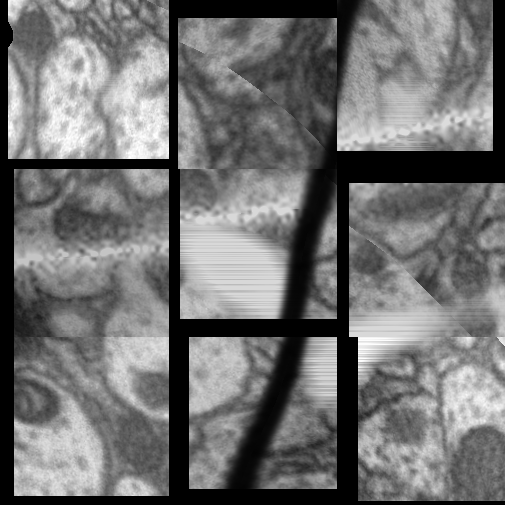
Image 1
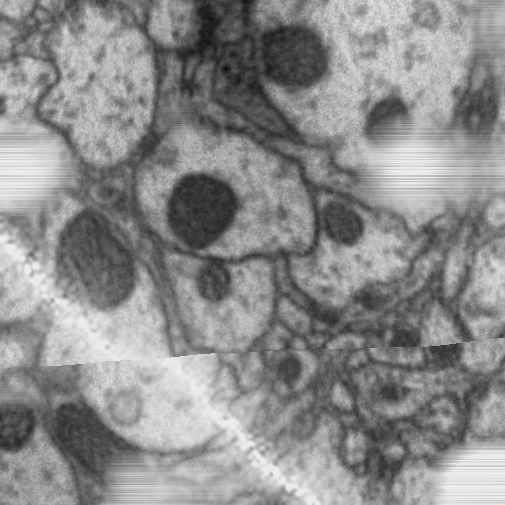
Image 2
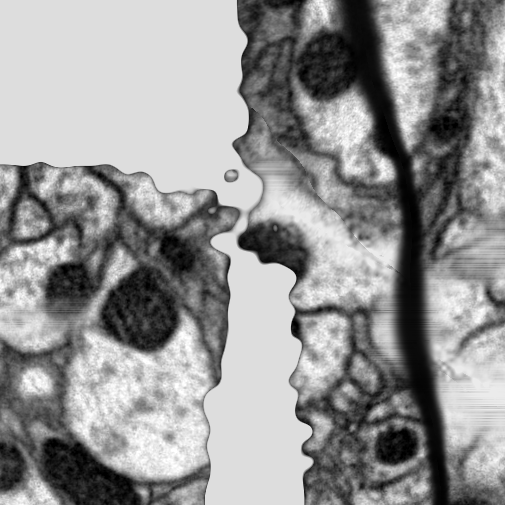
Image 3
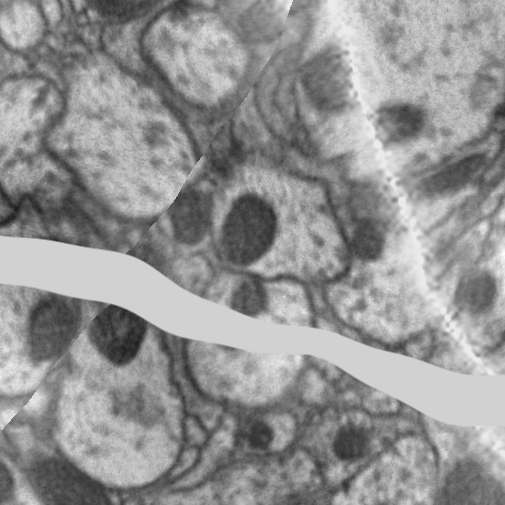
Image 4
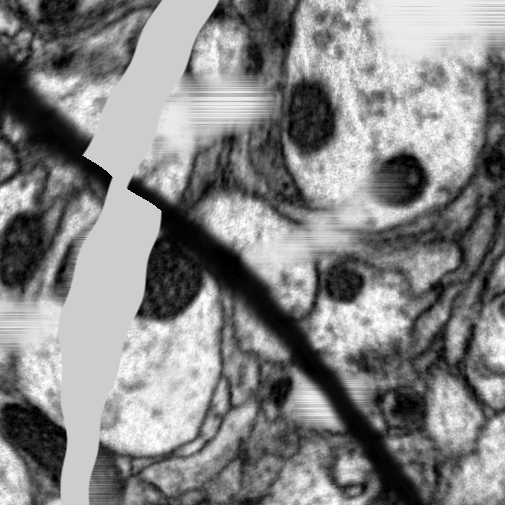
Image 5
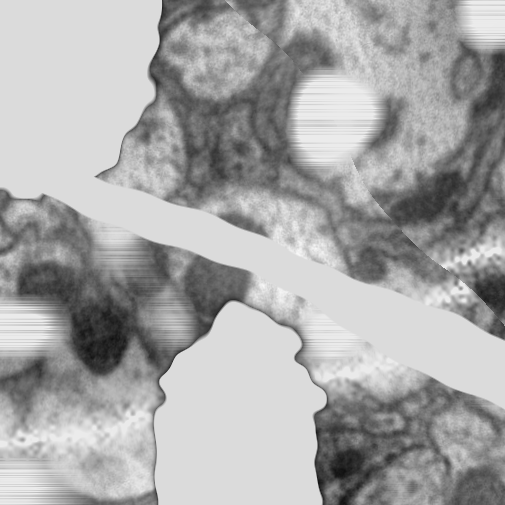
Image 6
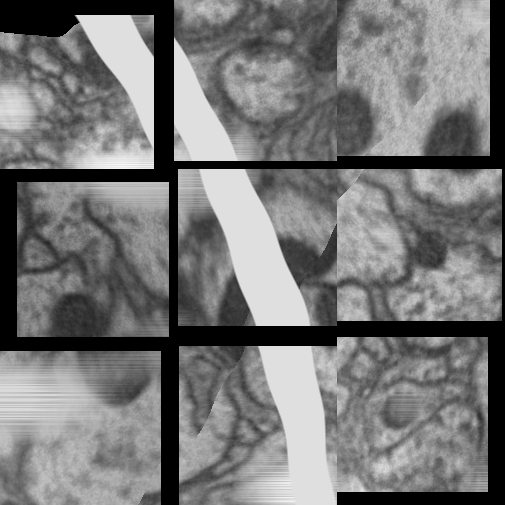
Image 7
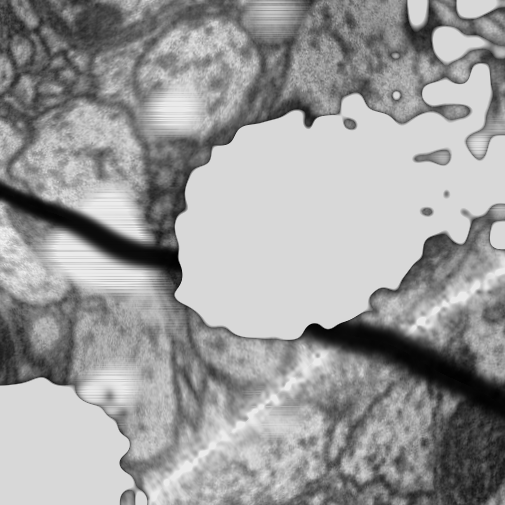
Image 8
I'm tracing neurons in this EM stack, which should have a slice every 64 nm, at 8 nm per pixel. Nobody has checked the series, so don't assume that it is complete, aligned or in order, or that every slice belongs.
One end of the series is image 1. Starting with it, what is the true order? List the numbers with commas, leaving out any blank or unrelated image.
1, 8, 6, 4, 7, 3, 5, 2

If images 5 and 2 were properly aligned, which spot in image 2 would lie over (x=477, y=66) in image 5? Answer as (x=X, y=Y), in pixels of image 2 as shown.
(x=470, y=4)

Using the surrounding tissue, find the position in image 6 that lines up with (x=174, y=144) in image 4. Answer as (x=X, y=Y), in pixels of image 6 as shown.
(x=169, y=138)

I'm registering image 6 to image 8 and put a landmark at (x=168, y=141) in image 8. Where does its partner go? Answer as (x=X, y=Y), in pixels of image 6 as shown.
(x=193, y=109)

